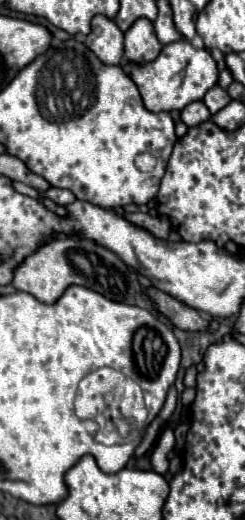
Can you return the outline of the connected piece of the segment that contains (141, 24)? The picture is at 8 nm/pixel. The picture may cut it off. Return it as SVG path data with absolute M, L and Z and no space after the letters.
M139 18L127 32L125 32L125 58L129 62L145 64L155 60L161 52L161 42L155 36L153 24L147 18Z

